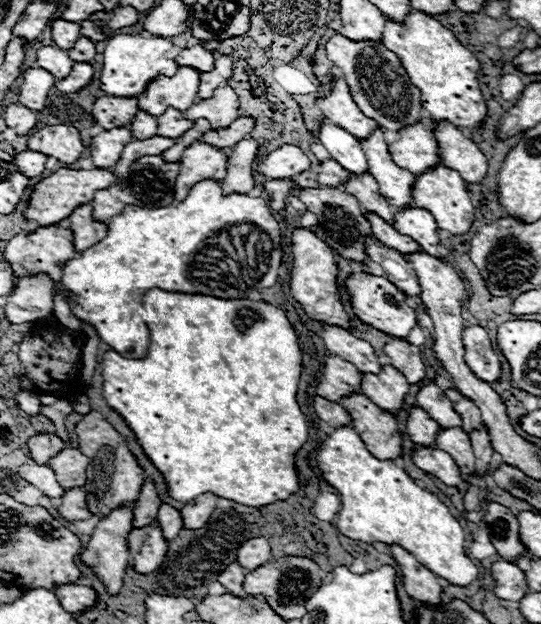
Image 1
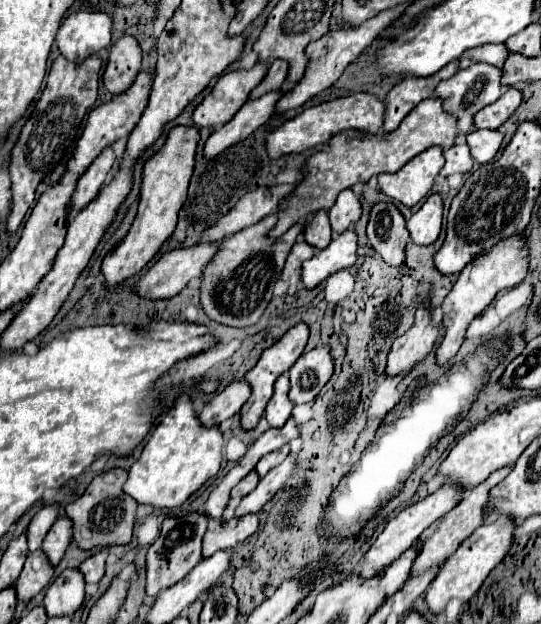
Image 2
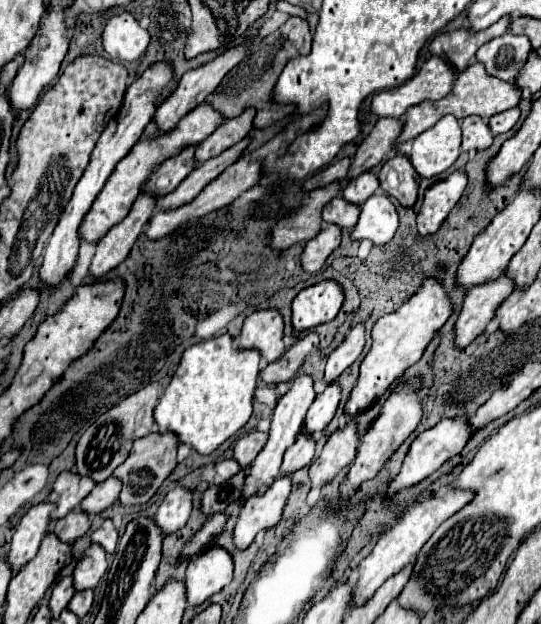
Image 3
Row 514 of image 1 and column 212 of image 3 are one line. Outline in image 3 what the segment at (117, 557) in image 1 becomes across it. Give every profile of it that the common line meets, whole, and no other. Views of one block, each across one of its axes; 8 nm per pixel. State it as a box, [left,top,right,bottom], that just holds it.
[80,102,224,242]

